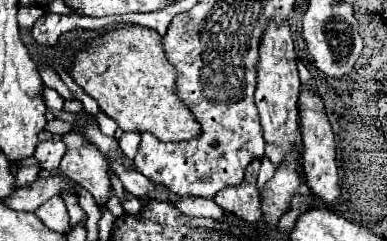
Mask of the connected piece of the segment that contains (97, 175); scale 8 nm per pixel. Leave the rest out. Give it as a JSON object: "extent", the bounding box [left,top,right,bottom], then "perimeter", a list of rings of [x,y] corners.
{"extent":[60,133,112,211],"perimeter":[[[76,133],[64,135],[64,143],[68,145],[68,153],[60,163],[62,173],[66,173],[72,181],[84,187],[102,211],[102,207],[110,199],[112,189],[112,181],[108,177],[108,167],[104,165],[102,153],[92,145],[84,145],[84,141],[76,137]]]}

